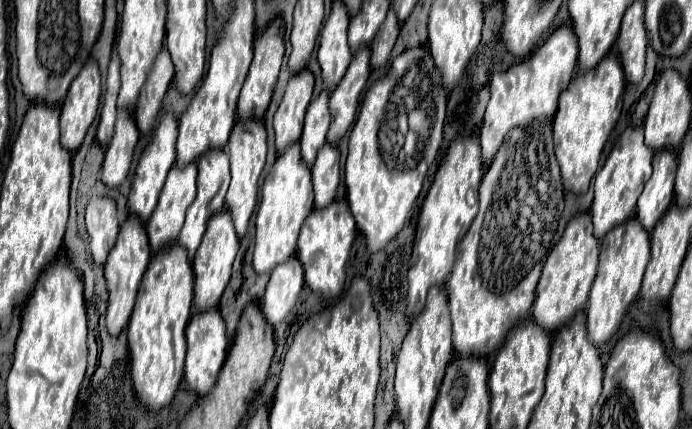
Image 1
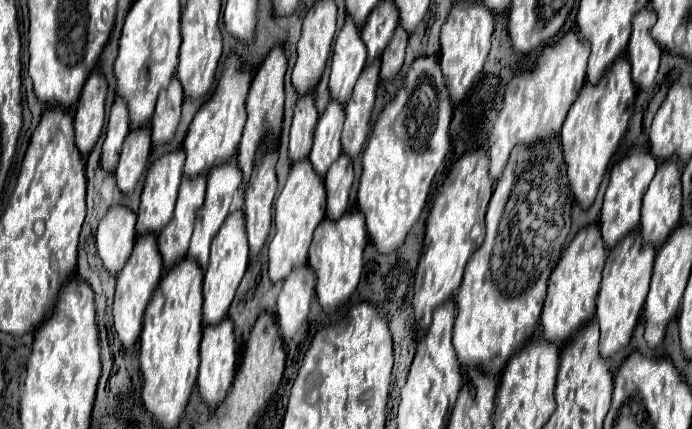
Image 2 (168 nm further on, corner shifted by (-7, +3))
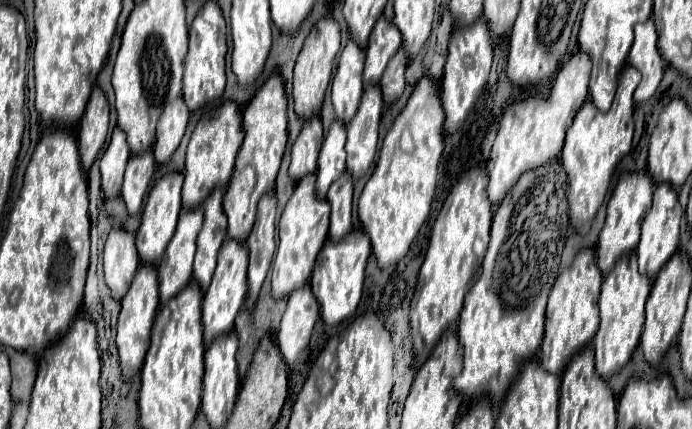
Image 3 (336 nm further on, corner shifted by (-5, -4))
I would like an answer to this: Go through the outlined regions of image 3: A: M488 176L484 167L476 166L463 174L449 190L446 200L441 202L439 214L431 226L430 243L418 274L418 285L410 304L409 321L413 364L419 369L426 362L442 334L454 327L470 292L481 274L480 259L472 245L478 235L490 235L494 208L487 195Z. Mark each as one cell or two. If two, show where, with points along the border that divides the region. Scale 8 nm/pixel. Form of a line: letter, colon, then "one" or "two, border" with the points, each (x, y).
A: one

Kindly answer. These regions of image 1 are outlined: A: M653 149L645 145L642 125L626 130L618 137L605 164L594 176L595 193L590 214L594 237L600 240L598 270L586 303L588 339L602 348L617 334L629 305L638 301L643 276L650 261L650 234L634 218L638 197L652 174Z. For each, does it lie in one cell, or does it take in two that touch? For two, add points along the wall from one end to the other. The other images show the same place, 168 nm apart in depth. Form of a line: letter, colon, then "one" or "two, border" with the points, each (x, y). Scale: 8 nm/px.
A: two, border (632, 217), (613, 227), (600, 240)

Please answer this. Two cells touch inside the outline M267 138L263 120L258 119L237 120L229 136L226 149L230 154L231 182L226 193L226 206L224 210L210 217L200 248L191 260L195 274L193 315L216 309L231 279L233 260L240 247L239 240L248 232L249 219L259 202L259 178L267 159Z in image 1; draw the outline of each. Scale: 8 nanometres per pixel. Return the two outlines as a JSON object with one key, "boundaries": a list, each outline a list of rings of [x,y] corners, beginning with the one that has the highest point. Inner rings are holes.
{"boundaries":[[[[237,120],[229,136],[229,142],[226,144],[226,149],[230,154],[231,182],[226,193],[225,209],[230,211],[235,232],[239,238],[244,237],[248,232],[249,219],[259,202],[259,178],[265,167],[265,159],[267,159],[267,138],[263,120]]],[[[224,209],[212,215],[208,221],[208,229],[205,231],[200,248],[197,249],[192,268],[194,275],[194,297],[192,314],[208,312],[209,309],[216,309],[219,301],[231,279],[231,268],[233,260],[239,249],[239,241],[233,224],[230,211]]]]}

